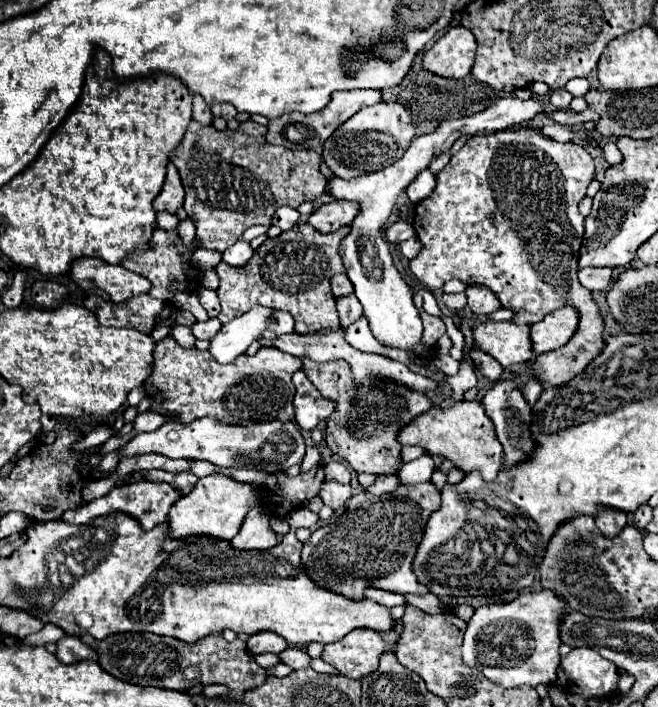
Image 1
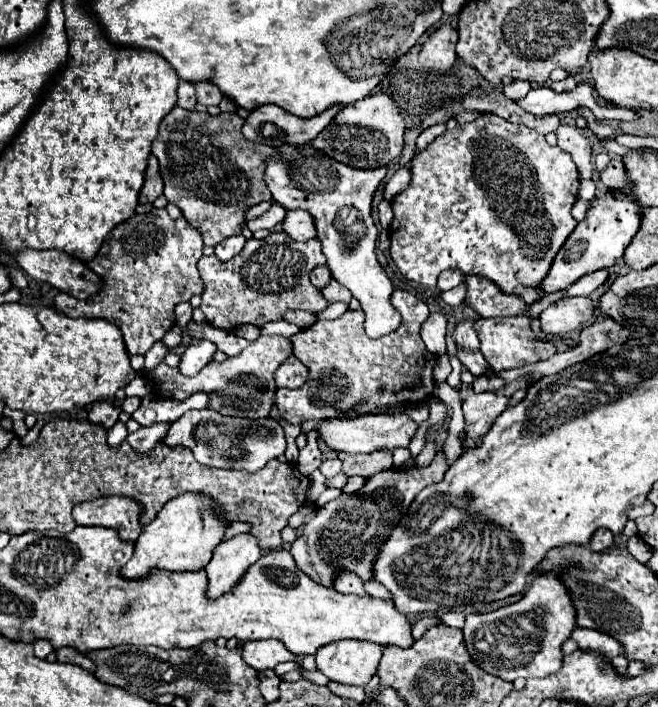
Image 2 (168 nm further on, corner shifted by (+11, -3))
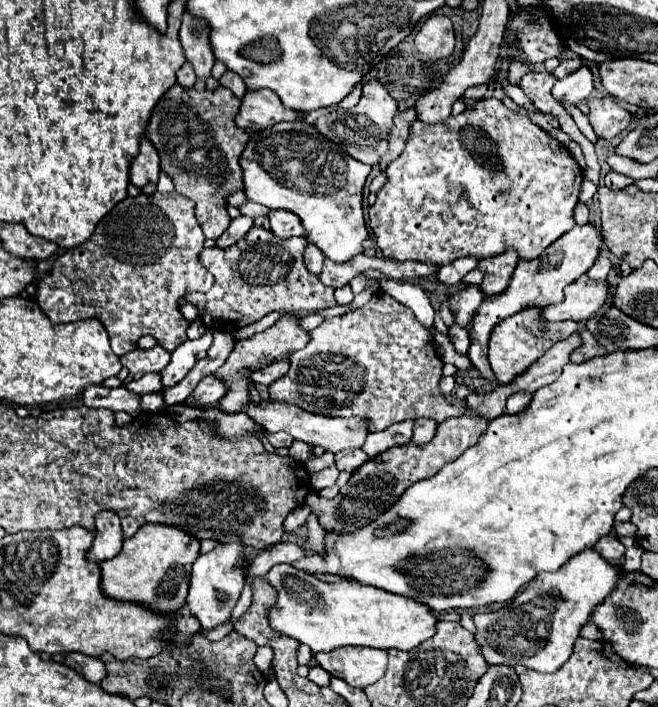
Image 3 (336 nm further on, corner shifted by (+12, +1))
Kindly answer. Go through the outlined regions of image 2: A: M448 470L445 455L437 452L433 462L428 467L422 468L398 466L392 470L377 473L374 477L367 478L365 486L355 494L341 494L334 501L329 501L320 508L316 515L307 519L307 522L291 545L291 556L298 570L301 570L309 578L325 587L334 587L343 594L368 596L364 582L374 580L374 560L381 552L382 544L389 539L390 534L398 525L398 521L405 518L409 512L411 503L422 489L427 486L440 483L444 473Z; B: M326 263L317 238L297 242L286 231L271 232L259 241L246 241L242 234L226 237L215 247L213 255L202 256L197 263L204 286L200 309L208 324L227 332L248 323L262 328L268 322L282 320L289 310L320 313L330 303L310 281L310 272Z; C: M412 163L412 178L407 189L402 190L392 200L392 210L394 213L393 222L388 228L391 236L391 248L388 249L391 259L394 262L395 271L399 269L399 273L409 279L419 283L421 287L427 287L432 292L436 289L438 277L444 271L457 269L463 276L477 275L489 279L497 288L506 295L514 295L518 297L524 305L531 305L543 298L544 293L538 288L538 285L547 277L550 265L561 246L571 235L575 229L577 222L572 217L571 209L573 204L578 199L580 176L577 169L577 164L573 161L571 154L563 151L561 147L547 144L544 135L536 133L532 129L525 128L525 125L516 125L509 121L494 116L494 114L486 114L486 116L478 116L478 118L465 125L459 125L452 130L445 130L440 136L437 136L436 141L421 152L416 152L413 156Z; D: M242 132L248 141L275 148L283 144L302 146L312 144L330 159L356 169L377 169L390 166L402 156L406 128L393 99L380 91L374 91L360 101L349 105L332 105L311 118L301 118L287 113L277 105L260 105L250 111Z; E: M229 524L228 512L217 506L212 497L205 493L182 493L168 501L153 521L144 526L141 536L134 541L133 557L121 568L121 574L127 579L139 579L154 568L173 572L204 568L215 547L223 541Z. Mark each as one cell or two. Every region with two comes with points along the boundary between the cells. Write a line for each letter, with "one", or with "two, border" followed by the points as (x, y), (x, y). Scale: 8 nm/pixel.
A: two, border (364, 581), (355, 573), (342, 571), (334, 579), (334, 586)
B: two, border (246, 241), (240, 251), (229, 260), (222, 261), (213, 254)
C: one
D: two, border (342, 106), (312, 139), (312, 143)
E: one

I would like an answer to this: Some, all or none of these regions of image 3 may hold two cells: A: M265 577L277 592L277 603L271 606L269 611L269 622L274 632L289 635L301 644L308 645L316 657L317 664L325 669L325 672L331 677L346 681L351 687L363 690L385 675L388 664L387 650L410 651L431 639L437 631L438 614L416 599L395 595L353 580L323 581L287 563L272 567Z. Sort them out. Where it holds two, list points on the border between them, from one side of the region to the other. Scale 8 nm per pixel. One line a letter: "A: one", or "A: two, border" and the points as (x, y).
A: two, border (386, 650), (372, 646), (346, 645), (313, 654)

